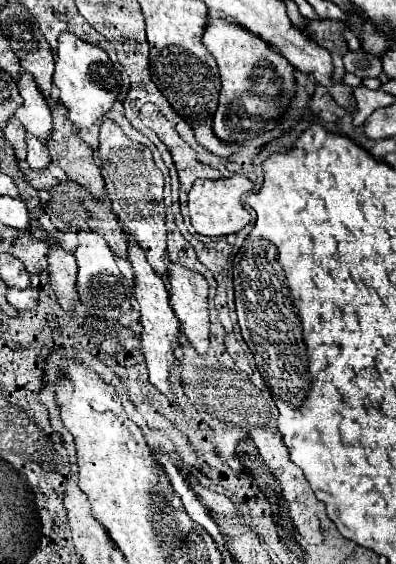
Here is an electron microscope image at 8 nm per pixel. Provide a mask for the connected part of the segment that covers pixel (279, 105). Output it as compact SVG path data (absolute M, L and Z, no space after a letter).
M207 17L203 45L215 57L221 73L221 95L213 115L215 135L223 141L239 143L251 139L255 133L273 129L295 93L293 65L289 65L289 61L285 61L267 41L221 17Z

